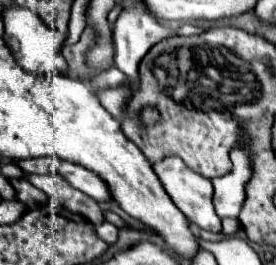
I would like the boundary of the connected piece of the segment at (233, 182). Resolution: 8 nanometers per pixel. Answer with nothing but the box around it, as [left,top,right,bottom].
[212,147,252,219]

